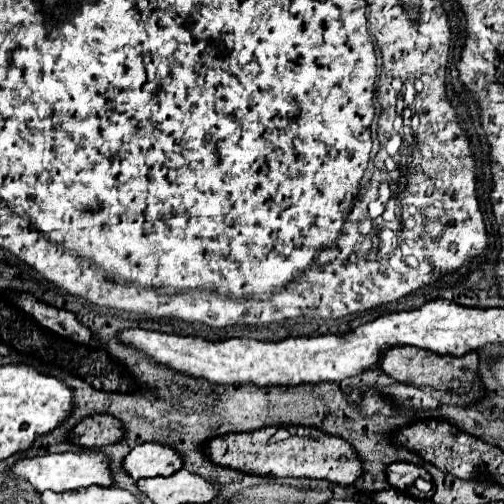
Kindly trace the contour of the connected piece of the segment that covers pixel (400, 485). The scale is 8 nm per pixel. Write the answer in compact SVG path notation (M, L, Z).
M392 462L388 466L388 478L390 478L392 488L396 488L400 492L412 492L412 496L418 496L420 492L416 490L414 482L418 478L430 480L430 474L424 468L418 468L410 462Z

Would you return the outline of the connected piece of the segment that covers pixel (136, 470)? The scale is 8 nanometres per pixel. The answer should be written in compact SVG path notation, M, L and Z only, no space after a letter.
M146 442L130 450L130 454L122 462L122 468L134 480L168 476L182 468L182 458L172 448L156 442Z

